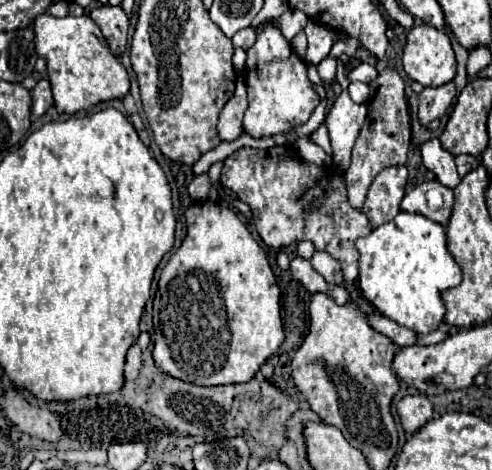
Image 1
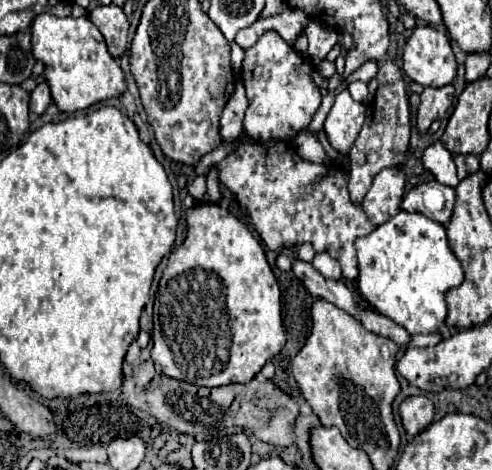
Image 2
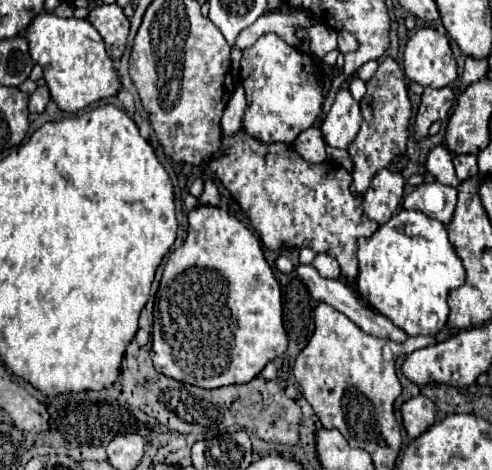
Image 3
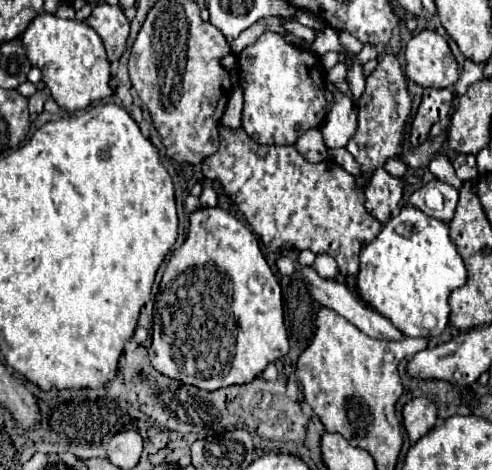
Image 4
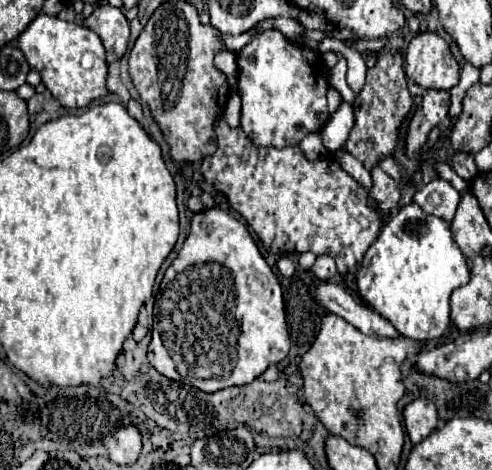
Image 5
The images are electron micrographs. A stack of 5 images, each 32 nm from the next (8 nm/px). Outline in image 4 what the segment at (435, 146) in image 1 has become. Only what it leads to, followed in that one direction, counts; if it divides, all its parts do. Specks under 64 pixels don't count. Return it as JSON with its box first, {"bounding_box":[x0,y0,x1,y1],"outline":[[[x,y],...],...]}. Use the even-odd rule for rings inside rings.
{"bounding_box":[430,156,464,188],"outline":[[[434,156],[432,162],[430,162],[430,170],[432,170],[432,174],[434,174],[438,180],[442,180],[442,182],[454,186],[454,188],[462,188],[462,184],[464,184],[464,182],[456,176],[456,172],[454,172],[454,168],[452,168],[452,164],[448,162],[446,156]]]}

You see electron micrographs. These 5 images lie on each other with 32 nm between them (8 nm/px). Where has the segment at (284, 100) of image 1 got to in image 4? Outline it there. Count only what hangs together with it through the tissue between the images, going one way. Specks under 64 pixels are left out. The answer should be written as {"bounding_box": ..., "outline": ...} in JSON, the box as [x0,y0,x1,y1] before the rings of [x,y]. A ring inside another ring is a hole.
{"bounding_box":[238,32,326,146],"outline":[[[264,32],[254,44],[238,54],[240,88],[244,90],[242,128],[258,144],[286,146],[326,120],[326,68],[320,56],[292,46],[278,32]]]}

